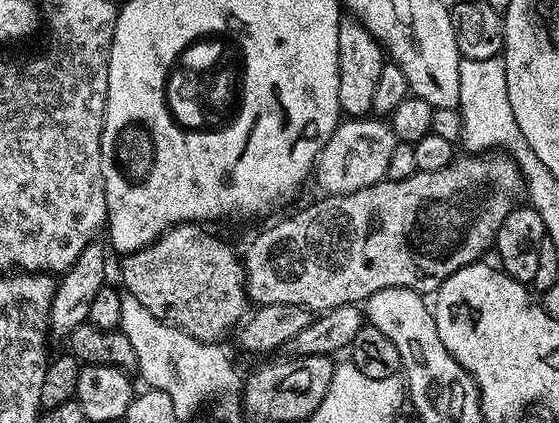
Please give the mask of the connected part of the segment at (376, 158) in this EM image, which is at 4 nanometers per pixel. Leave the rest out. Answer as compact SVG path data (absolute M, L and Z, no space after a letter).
M346 118L338 125L332 138L322 148L316 165L316 180L323 193L331 196L347 196L350 192L364 190L378 183L386 174L388 158L400 143L398 135L388 130L382 118Z

